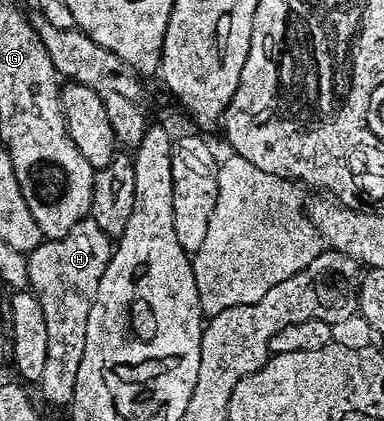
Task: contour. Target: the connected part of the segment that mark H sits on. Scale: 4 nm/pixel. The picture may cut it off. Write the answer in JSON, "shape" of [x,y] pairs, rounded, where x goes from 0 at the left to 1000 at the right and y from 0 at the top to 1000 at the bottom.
{"shape":[[[232,518],[211,523],[198,537],[188,537],[188,546],[177,546],[177,556],[167,556],[167,565],[146,565],[143,570],[112,568],[104,584],[94,584],[68,608],[68,639],[73,641],[73,660],[78,663],[73,684],[86,694],[89,703],[104,717],[104,727],[115,736],[115,765],[125,774],[125,843],[115,860],[115,888],[104,888],[96,903],[96,919],[109,919],[109,941],[130,960],[180,962],[193,948],[193,929],[198,926],[198,879],[208,879],[208,850],[219,850],[219,803],[229,803],[229,736],[240,736],[240,717],[250,708],[250,689],[260,682],[260,660],[271,660],[271,641],[286,620],[286,601],[292,596],[292,570],[260,546],[260,537],[250,537],[250,527]]]}

